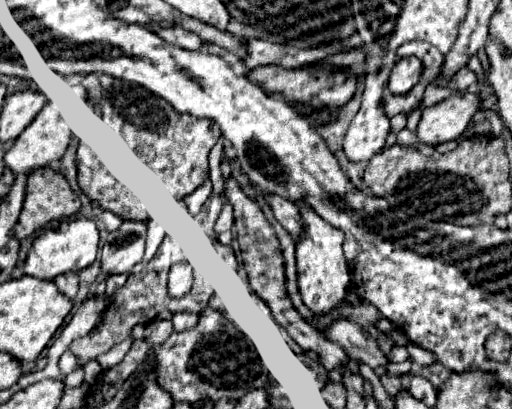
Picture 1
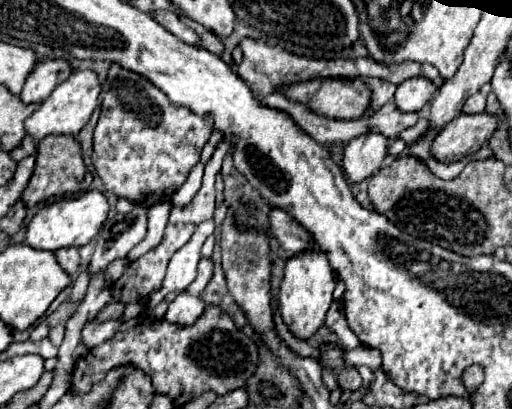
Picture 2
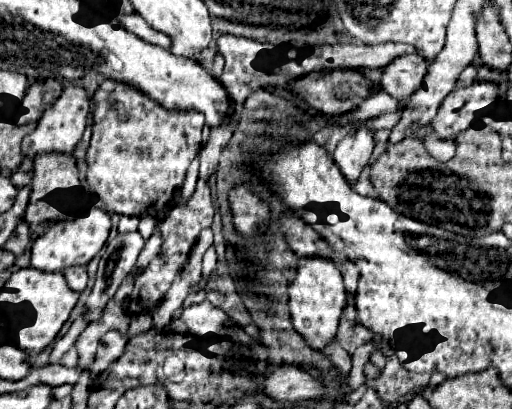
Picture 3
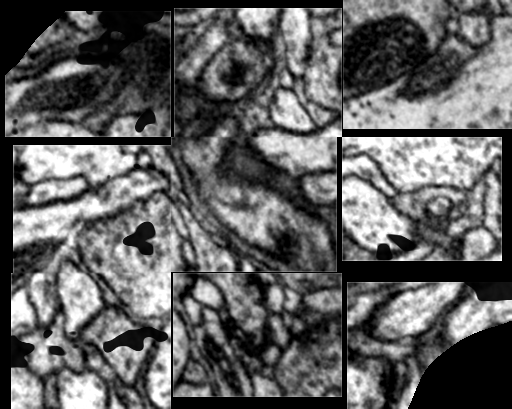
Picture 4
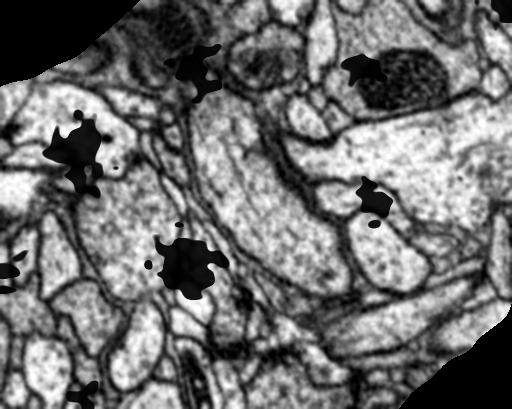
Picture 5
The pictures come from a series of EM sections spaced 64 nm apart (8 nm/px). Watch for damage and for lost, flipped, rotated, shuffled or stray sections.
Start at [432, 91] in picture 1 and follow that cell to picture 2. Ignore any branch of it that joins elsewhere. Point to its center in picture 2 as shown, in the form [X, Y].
[410, 136]

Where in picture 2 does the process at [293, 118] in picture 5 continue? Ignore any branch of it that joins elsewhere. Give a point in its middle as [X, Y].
[363, 157]

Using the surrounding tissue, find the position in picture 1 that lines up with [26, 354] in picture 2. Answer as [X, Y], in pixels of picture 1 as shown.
[35, 384]

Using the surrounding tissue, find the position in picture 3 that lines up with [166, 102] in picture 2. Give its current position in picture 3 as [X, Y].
[155, 113]

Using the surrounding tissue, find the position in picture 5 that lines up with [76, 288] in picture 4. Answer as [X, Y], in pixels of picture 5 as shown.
[55, 259]

